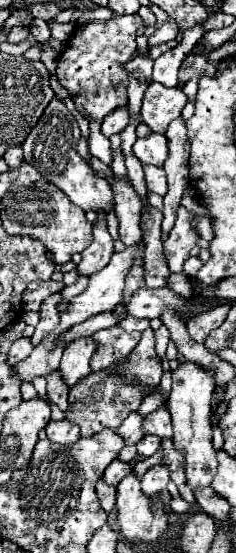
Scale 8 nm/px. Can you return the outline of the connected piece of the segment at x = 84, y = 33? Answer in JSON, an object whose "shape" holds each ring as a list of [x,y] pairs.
{"shape":[[[125,16],[89,22],[75,28],[75,34],[69,38],[65,50],[59,56],[57,78],[59,84],[69,94],[73,94],[75,106],[81,114],[103,120],[115,108],[127,106],[127,72],[123,70],[123,64],[131,60],[137,48],[135,32],[139,26],[139,16]]]}

